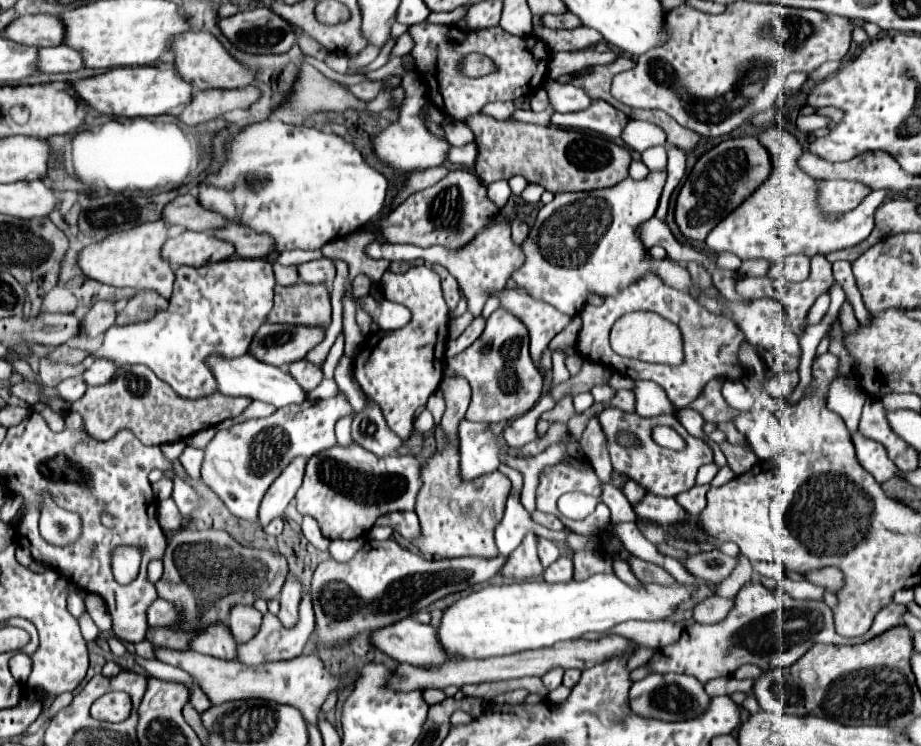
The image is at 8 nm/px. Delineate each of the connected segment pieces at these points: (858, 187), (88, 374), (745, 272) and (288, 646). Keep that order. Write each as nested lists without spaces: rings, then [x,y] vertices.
[[[819,181],[821,209],[825,209],[827,215],[855,209],[869,191],[871,189],[855,181]]]
[[[95,359],[91,363],[91,367],[83,373],[83,381],[87,385],[105,385],[113,379],[117,371],[117,365],[113,361],[107,361],[107,359]]]
[[[743,261],[743,265],[739,267],[739,275],[741,277],[767,275],[767,265],[765,265],[765,261]]]
[[[305,593],[299,603],[299,621],[295,623],[295,627],[285,629],[281,625],[281,621],[275,619],[275,615],[267,613],[263,617],[263,625],[261,625],[259,633],[245,645],[239,645],[235,661],[243,663],[243,665],[261,665],[265,661],[287,661],[287,659],[299,657],[313,633],[313,627],[315,627],[315,617],[313,617],[313,607],[311,607],[311,597],[309,597],[309,593]]]

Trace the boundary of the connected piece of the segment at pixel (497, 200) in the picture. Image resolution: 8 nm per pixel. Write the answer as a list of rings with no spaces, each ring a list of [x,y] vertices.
[[[495,181],[495,183],[491,183],[491,185],[487,187],[487,193],[489,193],[489,199],[491,199],[495,205],[503,207],[503,205],[507,203],[509,195],[511,195],[511,189],[509,189],[507,181]]]

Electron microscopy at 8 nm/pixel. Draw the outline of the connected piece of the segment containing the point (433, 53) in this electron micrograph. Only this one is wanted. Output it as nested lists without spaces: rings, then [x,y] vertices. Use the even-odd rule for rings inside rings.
[[[419,23],[409,29],[415,47],[413,57],[419,63],[419,75],[425,81],[429,101],[445,115],[453,119],[465,119],[473,113],[479,113],[491,101],[517,101],[519,97],[527,97],[535,93],[541,83],[547,79],[547,67],[551,49],[535,35],[517,37],[501,27],[483,29],[477,33],[463,33],[451,25],[431,25]],[[469,53],[481,53],[495,61],[497,73],[487,77],[467,77],[461,71],[461,61]]]

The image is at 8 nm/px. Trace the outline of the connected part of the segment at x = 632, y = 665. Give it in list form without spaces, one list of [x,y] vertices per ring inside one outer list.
[[[639,647],[637,651],[633,653],[633,655],[630,657],[627,668],[631,672],[634,669],[644,665],[648,662],[648,660],[652,657],[655,650],[646,648],[646,647]]]

